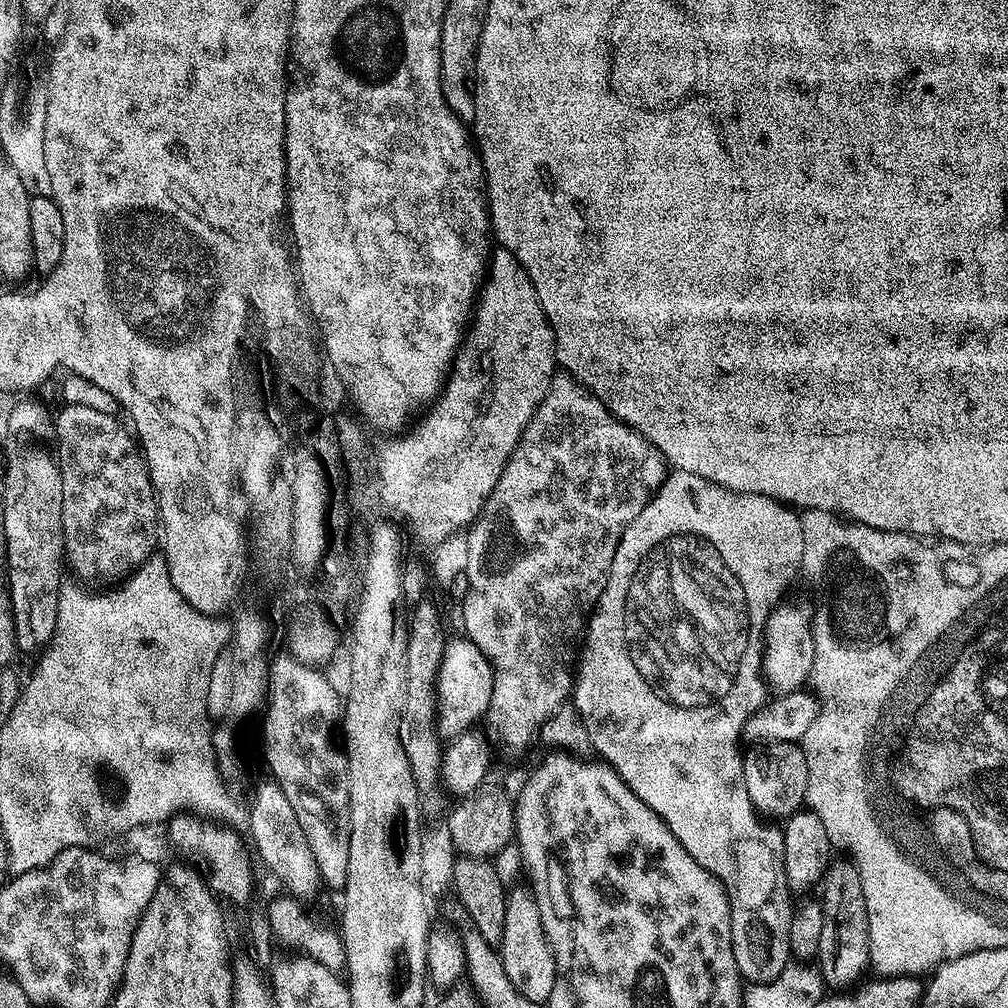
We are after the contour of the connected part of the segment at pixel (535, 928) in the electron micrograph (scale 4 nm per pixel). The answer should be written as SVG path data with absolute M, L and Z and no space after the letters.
M531 887L507 889L506 930L502 930L502 942L498 946L500 961L518 994L530 998L533 1006L547 1005L556 981L556 959L542 926L542 914L538 910L536 895Z

